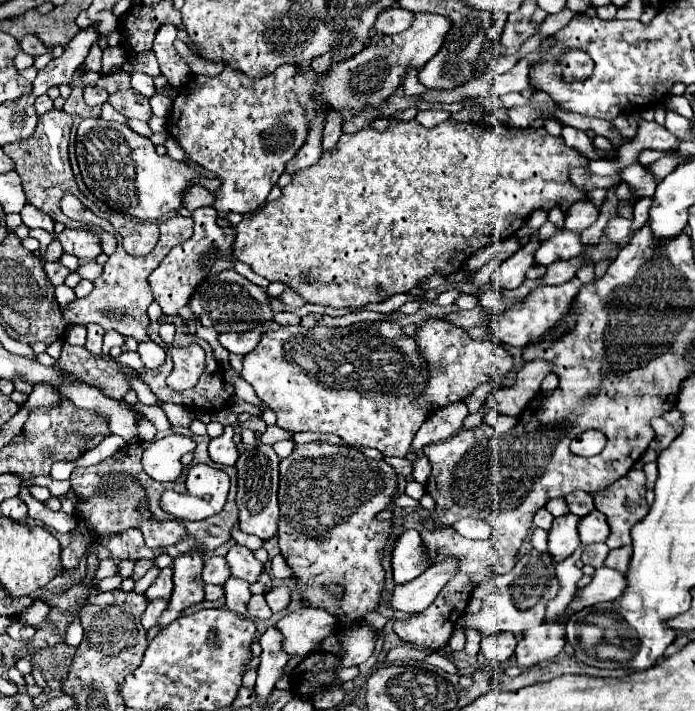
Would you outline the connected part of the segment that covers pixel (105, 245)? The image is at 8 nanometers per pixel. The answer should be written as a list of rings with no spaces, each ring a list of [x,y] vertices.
[[[90,227],[90,231],[92,233],[98,233],[100,235],[100,247],[102,247],[102,253],[106,253],[106,255],[110,255],[114,249],[116,249],[116,239],[112,237],[111,233],[105,231],[96,231],[94,227]]]

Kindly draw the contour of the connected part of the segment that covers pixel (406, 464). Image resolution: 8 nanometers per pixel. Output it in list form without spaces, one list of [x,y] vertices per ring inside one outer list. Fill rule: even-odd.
[[[384,457],[384,459],[396,469],[398,475],[402,475],[402,477],[410,477],[412,475],[413,466],[408,459],[398,457]]]

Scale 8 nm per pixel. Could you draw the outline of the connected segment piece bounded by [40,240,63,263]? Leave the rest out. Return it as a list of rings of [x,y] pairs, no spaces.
[[[52,241],[47,248],[47,251],[44,255],[40,255],[40,258],[43,260],[43,263],[57,261],[63,252],[63,248],[59,241]]]

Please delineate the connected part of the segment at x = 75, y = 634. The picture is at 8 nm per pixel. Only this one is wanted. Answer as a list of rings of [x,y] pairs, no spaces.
[[[76,619],[76,621],[72,621],[72,623],[68,625],[68,637],[66,637],[66,643],[72,645],[72,647],[78,647],[80,641],[82,641],[82,625],[80,625],[80,621]]]

